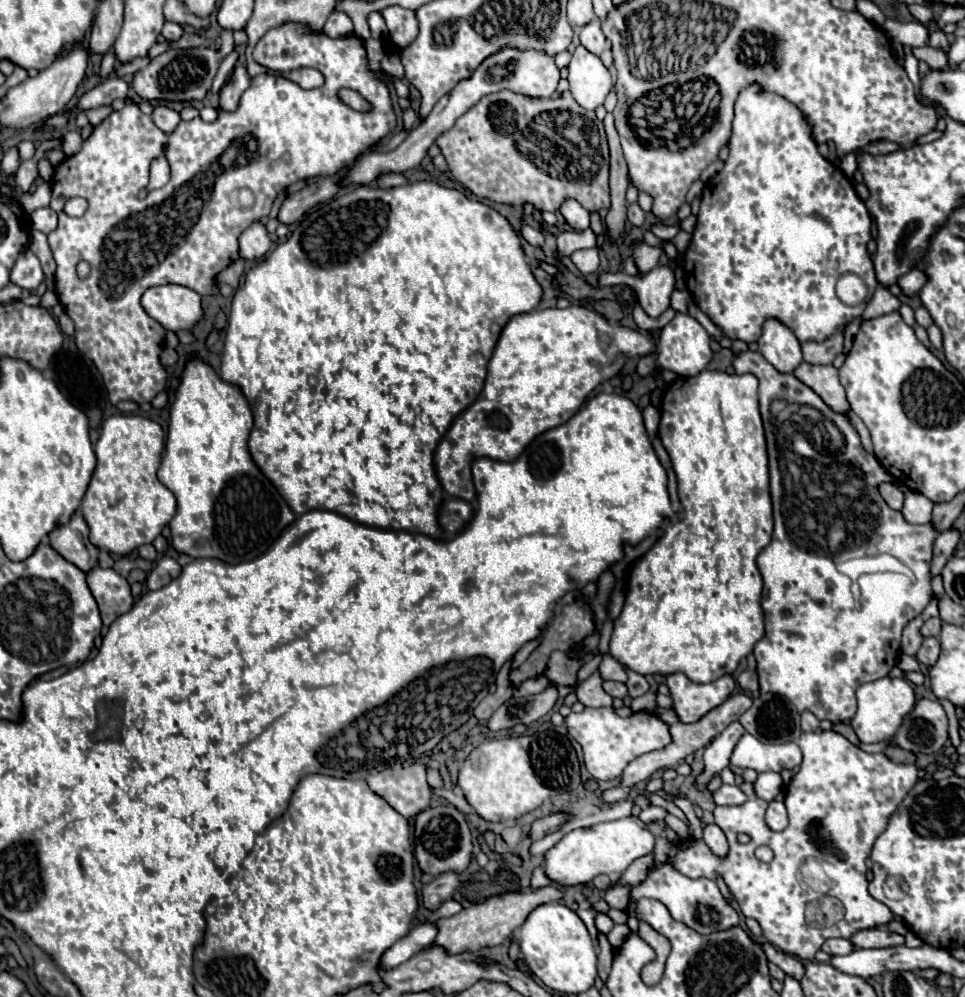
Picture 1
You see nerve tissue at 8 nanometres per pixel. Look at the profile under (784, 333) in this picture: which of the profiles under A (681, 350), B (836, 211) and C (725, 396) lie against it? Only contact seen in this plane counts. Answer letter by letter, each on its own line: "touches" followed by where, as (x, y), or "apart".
A: apart
B: touches (783, 324)
C: apart

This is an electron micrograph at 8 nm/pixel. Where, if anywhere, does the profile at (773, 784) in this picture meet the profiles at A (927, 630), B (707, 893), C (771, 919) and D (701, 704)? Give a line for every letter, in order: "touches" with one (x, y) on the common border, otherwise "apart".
A: apart
B: apart
C: touches (762, 799)
D: apart

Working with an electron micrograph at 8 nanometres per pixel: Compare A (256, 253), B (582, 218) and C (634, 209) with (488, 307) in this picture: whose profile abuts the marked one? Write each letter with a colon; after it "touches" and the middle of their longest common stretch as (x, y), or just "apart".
A: touches (265, 256)
B: apart
C: apart

